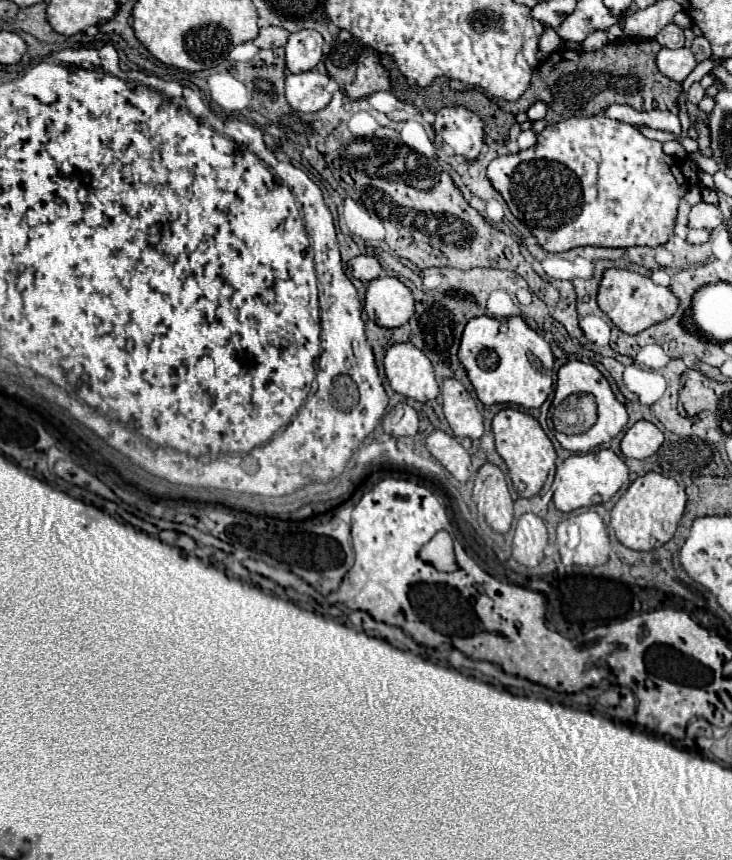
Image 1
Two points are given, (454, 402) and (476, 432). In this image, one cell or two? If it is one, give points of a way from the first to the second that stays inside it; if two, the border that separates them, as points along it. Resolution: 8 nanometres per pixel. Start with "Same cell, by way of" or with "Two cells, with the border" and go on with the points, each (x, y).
Same cell, by way of (454, 421)

